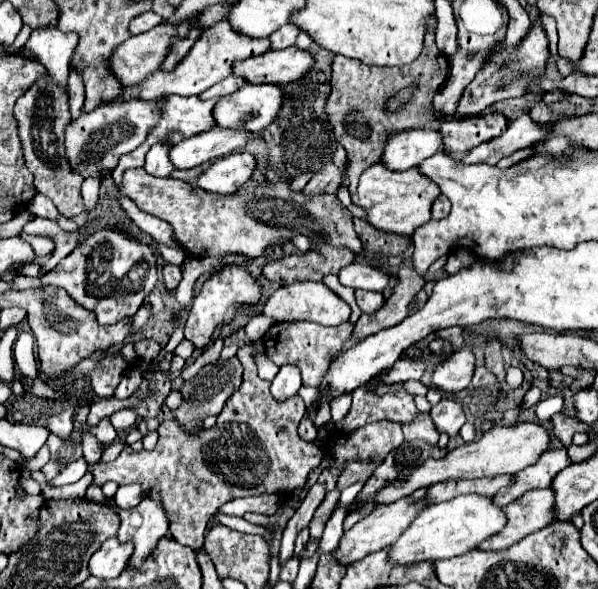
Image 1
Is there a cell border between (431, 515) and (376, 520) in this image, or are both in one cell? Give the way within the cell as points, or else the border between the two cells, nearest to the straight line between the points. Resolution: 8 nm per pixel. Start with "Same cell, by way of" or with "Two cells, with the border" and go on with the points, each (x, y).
Two cells, with the border (389, 549), (398, 540), (400, 534), (412, 523), (412, 520), (416, 519), (417, 513), (421, 509), (426, 508), (427, 505)

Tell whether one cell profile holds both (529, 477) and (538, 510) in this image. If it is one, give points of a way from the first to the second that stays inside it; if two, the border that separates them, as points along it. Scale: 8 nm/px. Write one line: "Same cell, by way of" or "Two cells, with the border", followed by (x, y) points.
Two cells, with the border (502, 507), (511, 504), (514, 500), (517, 500), (518, 498), (520, 498), (520, 496), (523, 496), (526, 492), (535, 489), (549, 489)

